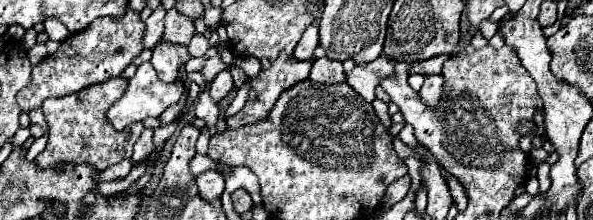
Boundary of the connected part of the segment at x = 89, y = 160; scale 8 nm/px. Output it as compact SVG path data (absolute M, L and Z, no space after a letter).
M110 78L108 82L100 82L96 86L88 86L88 90L80 90L76 94L68 94L64 98L48 98L44 102L44 118L48 122L48 146L42 154L38 154L36 164L40 168L60 168L62 164L90 164L98 170L106 170L122 160L132 156L132 146L142 132L142 122L128 126L122 132L116 132L112 124L106 120L108 108L124 94L128 82L124 78Z

